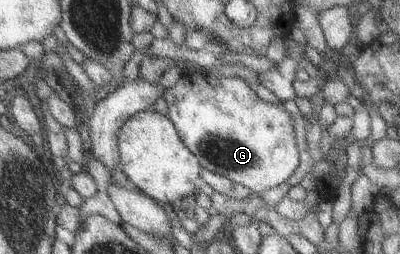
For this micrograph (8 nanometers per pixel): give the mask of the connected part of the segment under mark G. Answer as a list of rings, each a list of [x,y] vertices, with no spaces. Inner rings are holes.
[[[182,71],[174,86],[164,90],[162,98],[166,103],[166,118],[172,122],[180,142],[194,154],[201,169],[221,175],[244,187],[248,192],[281,186],[296,170],[298,151],[289,113],[280,102],[271,104],[261,100],[238,77],[222,78],[208,72]]]

